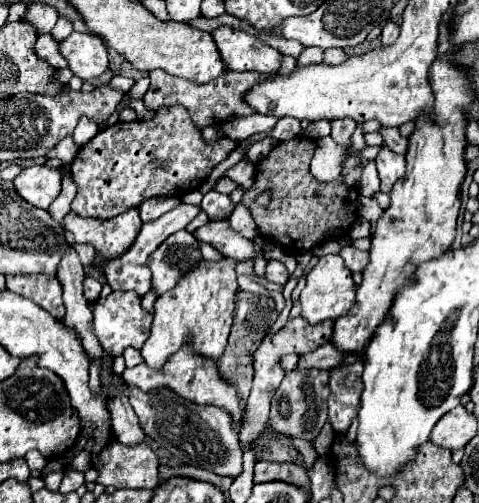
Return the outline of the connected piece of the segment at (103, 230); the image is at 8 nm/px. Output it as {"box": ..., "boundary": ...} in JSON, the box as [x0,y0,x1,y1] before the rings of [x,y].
{"box":[63,208,141,258],"boundary":[[[137,208],[103,222],[97,218],[81,218],[71,212],[65,216],[63,226],[73,234],[75,242],[89,242],[99,254],[117,258],[133,244],[141,228],[141,218]]]}

